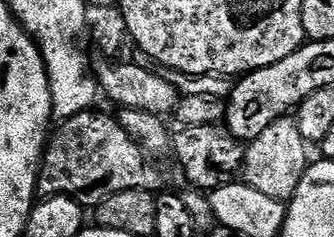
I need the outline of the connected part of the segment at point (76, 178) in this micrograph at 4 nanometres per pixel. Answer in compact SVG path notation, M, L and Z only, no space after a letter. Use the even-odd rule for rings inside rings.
M92 109L62 120L58 126L50 132L43 148L37 184L40 196L71 195L84 205L98 205L122 191L155 193L162 188L159 186L163 179L155 168L158 166L140 149L137 141L129 137L118 118L111 116L110 119L99 109Z

